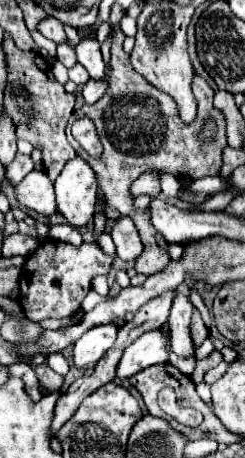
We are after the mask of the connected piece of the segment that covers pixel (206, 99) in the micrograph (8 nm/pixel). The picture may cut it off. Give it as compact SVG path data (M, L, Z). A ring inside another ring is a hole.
M116 25L112 29L112 47L110 47L112 75L110 75L108 91L98 103L84 105L74 111L74 115L70 117L66 135L68 135L70 145L76 149L76 153L94 169L98 177L100 193L106 197L108 207L118 209L121 216L132 217L140 233L140 241L144 245L140 257L136 259L136 271L144 275L154 275L170 263L168 243L164 241L162 235L158 235L156 229L152 229L149 212L144 212L144 209L140 211L134 207L134 197L130 193L130 187L142 173L152 173L152 171L170 173L178 179L190 179L190 181L202 179L206 175L218 175L222 167L222 149L228 145L226 143L226 117L220 109L214 109L212 105L214 89L200 75L194 75L192 89L194 89L194 95L198 95L198 115L196 115L196 121L192 121L192 125L184 125L184 121L180 121L178 117L176 103L172 101L172 97L168 97L166 93L160 93L160 89L156 89L154 85L148 85L148 81L144 81L144 77L136 73L136 69L132 69L130 55L122 49L124 37L126 35L122 33L120 25ZM80 117L90 117L96 125L96 133L104 145L104 153L100 159L90 157L70 133L72 123ZM206 117L214 117L218 123L216 141L208 145L198 143L196 139L196 131L202 127L202 121Z

